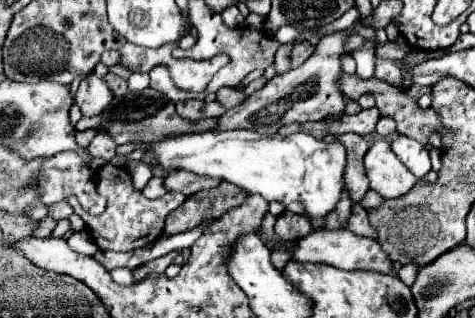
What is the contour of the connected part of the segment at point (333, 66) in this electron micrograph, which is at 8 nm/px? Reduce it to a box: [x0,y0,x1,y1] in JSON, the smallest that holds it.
[216,29,352,133]

